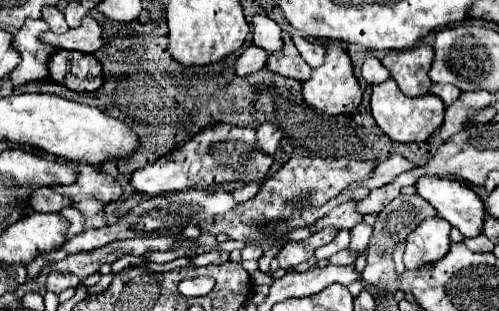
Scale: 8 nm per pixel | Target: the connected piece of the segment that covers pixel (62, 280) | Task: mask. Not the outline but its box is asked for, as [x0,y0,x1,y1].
[47,272,79,294]

